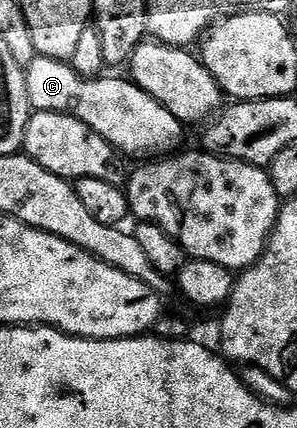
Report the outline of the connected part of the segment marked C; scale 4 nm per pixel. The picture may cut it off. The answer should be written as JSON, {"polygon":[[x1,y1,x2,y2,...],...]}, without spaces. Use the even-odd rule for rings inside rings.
{"polygon":[[46,56,34,59,26,73,33,111,74,115,127,157,165,158,183,147,185,125,134,81,108,76,87,78,79,75,67,61]]}

